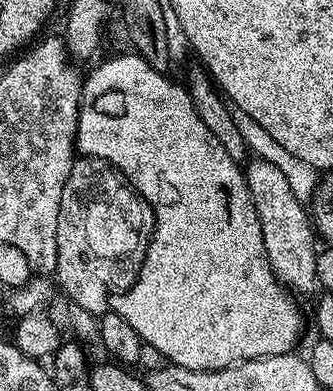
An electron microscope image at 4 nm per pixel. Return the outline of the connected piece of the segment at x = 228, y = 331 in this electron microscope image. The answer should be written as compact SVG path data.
M117 54L114 58L106 60L102 66L94 68L83 82L81 91L81 111L79 112L79 124L77 125L77 150L80 153L90 154L93 160L100 160L117 171L126 182L129 183L153 206L156 226L153 230L145 261L142 264L141 274L134 286L125 293L118 293L112 299L112 309L135 332L139 332L142 343L154 345L163 356L175 366L182 366L188 370L222 370L228 366L235 366L238 362L246 362L252 358L266 358L267 356L279 356L288 354L294 349L297 337L301 334L301 310L293 303L294 295L286 287L277 281L273 269L269 263L269 257L263 246L263 232L255 212L255 204L251 200L251 192L247 188L244 169L223 149L223 144L211 136L207 124L199 120L199 112L195 112L195 104L191 100L188 89L184 85L172 82L168 73L151 68L147 60L143 60L140 54Z

